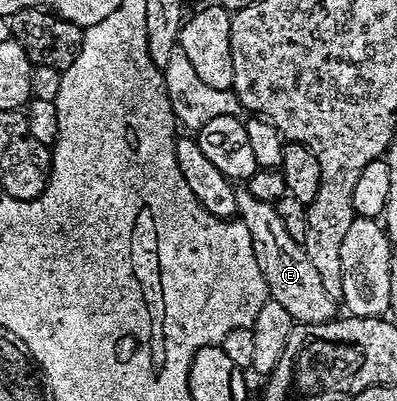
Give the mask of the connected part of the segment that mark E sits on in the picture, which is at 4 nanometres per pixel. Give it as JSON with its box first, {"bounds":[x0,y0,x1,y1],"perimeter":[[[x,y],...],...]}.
{"bounds":[235,185,338,324],"perimeter":[[[240,185],[235,191],[235,207],[237,218],[250,232],[255,261],[266,281],[269,298],[286,309],[293,322],[317,324],[318,321],[335,318],[338,313],[337,302],[323,288],[318,272],[311,264],[310,257],[306,256],[303,244],[294,241],[283,228],[275,204],[259,200],[250,193],[247,186]]]}

